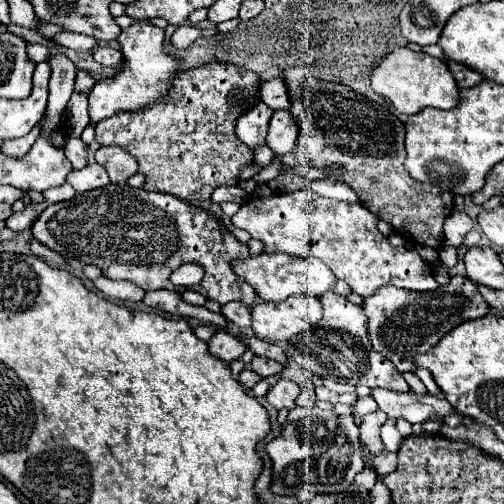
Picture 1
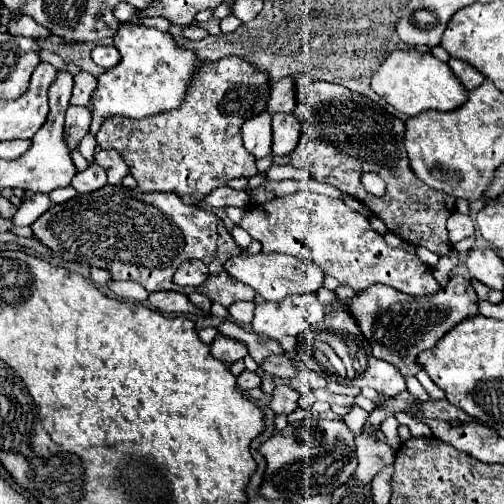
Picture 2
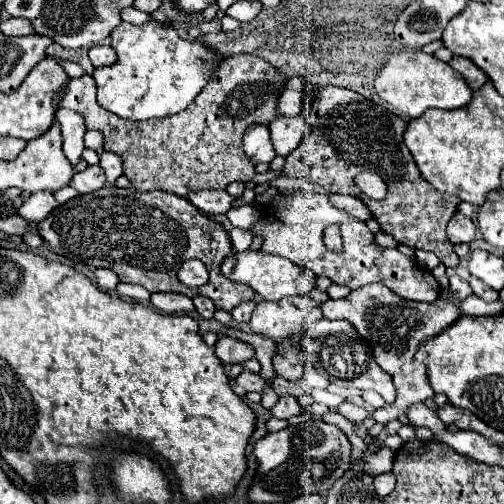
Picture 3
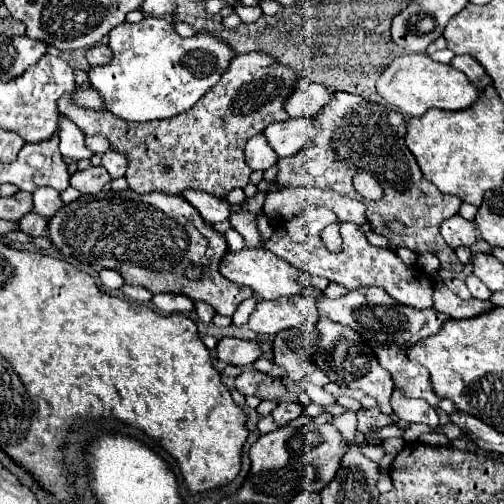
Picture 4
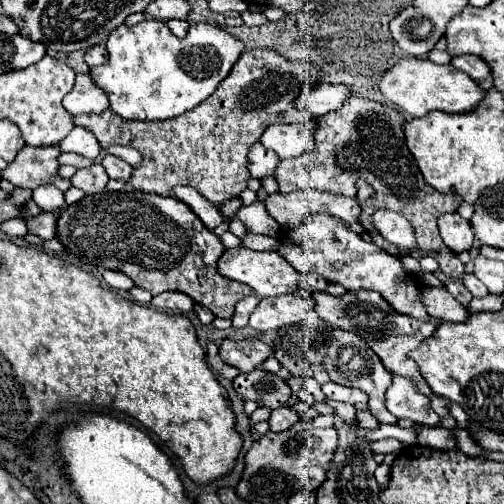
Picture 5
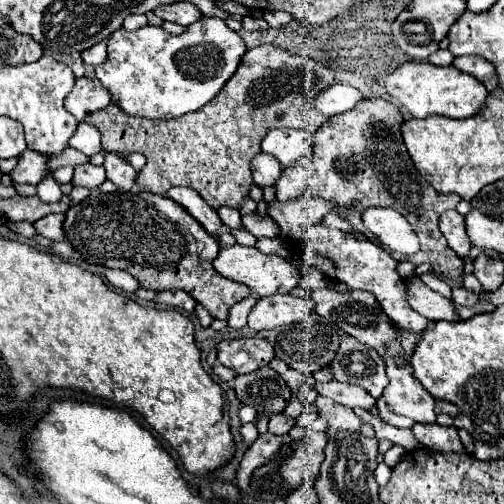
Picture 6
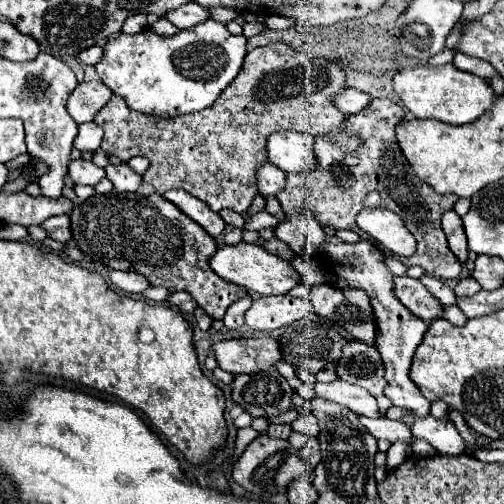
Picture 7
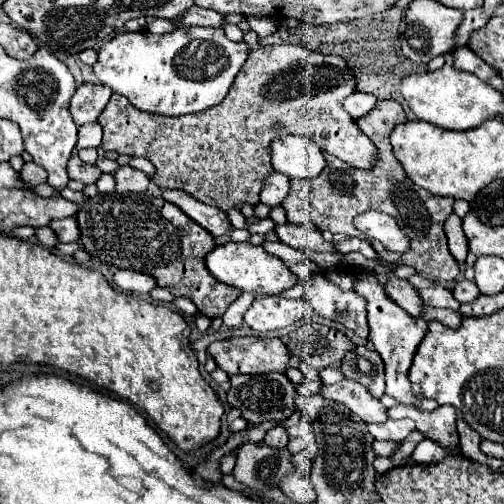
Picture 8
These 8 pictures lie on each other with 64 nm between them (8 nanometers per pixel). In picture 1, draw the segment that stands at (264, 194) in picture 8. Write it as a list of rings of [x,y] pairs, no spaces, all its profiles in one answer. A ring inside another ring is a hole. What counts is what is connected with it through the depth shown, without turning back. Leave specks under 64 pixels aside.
[[[258,100],[250,110],[240,116],[240,120],[236,120],[236,136],[250,148],[264,146],[268,116],[272,116],[272,110],[262,100]]]

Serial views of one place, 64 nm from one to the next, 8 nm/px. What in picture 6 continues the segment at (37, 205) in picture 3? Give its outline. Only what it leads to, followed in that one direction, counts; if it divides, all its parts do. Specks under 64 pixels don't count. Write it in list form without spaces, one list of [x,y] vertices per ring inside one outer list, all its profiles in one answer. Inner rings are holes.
[[[48,176],[48,180],[44,180],[44,182],[40,182],[38,186],[36,186],[36,196],[42,200],[42,202],[46,202],[46,204],[52,204],[52,202],[58,202],[60,198],[62,198],[62,192],[60,192],[60,184],[52,178],[52,176]]]

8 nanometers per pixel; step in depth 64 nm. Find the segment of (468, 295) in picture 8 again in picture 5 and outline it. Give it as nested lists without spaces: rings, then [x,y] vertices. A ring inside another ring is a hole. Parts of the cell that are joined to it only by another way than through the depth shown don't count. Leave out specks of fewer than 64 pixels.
[[[464,274],[462,282],[466,284],[466,288],[472,292],[474,298],[484,298],[488,294],[488,288],[484,288],[484,284],[474,276],[474,274]]]

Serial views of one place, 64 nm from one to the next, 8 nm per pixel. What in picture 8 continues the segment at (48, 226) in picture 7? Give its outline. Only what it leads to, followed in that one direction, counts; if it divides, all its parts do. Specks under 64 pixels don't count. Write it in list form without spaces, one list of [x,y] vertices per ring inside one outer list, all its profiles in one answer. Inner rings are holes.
[[[74,216],[52,220],[48,226],[54,230],[54,234],[60,242],[78,242],[78,238],[80,238],[80,232],[76,230],[76,218]]]

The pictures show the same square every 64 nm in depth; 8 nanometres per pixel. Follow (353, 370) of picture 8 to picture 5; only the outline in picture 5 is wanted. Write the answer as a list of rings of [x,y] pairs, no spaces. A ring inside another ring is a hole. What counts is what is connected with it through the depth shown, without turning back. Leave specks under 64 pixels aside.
[[[332,328],[330,330],[330,338],[332,340],[330,340],[330,346],[328,346],[328,354],[322,360],[322,366],[328,372],[330,380],[336,382],[336,384],[342,384],[342,386],[350,386],[350,388],[362,390],[370,398],[370,412],[378,420],[382,420],[384,424],[396,424],[398,418],[392,416],[386,410],[386,404],[384,404],[386,402],[386,390],[392,384],[392,374],[382,366],[380,358],[354,332],[348,332],[348,330],[342,330],[342,328]]]

